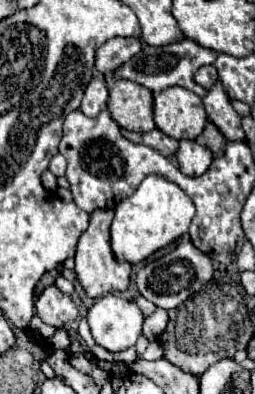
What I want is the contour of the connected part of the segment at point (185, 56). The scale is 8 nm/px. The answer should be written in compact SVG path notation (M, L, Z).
M187 38L177 40L177 42L171 42L171 44L167 44L167 46L157 46L157 48L143 44L141 52L135 54L129 62L125 62L125 64L115 72L115 76L117 76L117 78L127 78L127 80L131 80L131 82L137 82L137 84L149 88L151 92L161 92L163 88L169 88L169 86L183 86L183 88L187 88L187 90L193 90L193 92L199 94L199 96L205 96L207 90L201 88L201 86L197 86L197 84L193 82L193 74L195 74L201 66L213 64L215 58L217 58L217 52L207 50L207 48L203 48L203 46L199 46L197 42L187 40Z

